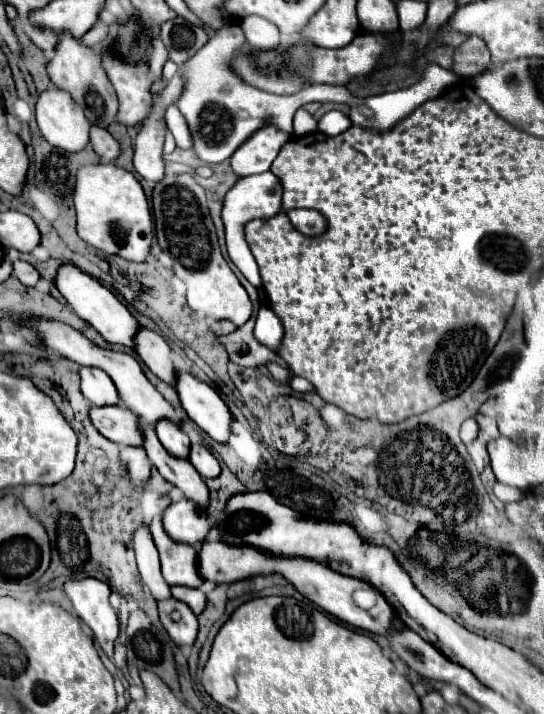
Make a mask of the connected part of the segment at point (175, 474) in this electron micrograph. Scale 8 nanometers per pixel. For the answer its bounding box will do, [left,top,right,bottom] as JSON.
[142,427,210,509]

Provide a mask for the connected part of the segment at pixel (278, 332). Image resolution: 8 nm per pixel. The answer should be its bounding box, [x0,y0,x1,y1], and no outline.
[254,305,284,351]

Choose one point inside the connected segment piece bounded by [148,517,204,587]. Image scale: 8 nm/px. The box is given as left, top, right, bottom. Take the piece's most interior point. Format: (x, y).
(178, 560)

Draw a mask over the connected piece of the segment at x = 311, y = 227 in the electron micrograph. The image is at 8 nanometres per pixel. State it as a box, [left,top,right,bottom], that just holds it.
[286,209,324,235]

